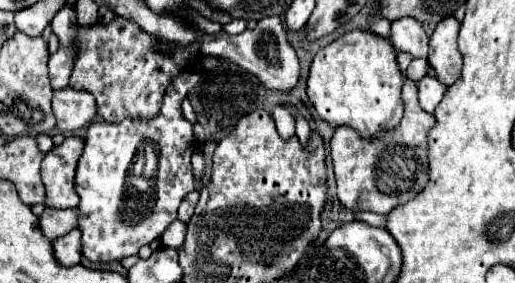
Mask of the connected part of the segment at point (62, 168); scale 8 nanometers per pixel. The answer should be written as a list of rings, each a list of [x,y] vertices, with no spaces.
[[[66,138],[62,146],[54,146],[42,162],[42,182],[46,186],[46,206],[76,208],[76,166],[84,150],[82,138]]]

